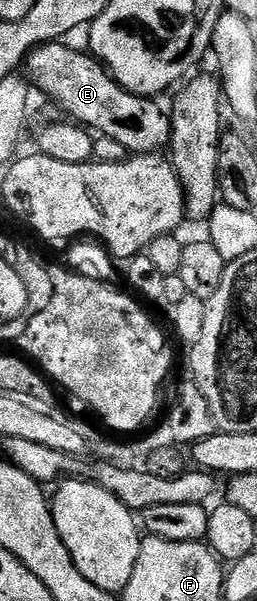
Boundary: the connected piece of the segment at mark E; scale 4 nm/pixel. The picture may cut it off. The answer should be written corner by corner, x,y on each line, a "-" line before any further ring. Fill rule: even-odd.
58,40
31,51
23,63
28,81
34,87
37,85
51,101
58,102
74,123
117,140
130,155
160,155
168,151
173,140
173,119
167,116
166,111
165,114
161,111
157,103
160,101
129,93
92,53
84,49
72,50
65,45
69,44

